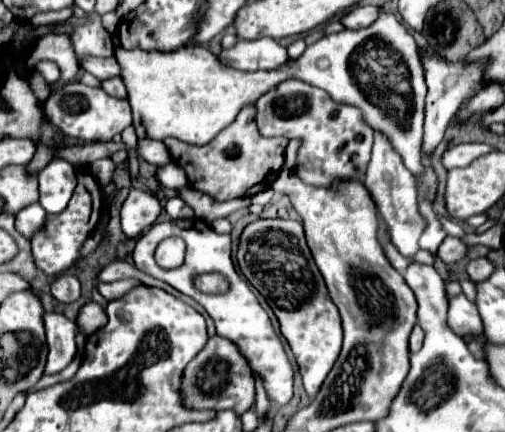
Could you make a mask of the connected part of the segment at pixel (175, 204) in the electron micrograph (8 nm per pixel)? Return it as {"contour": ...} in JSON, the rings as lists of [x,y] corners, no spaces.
{"contour":[[[179,196],[167,200],[165,212],[167,212],[171,218],[193,218],[193,216],[195,216],[195,212],[193,212]]]}

